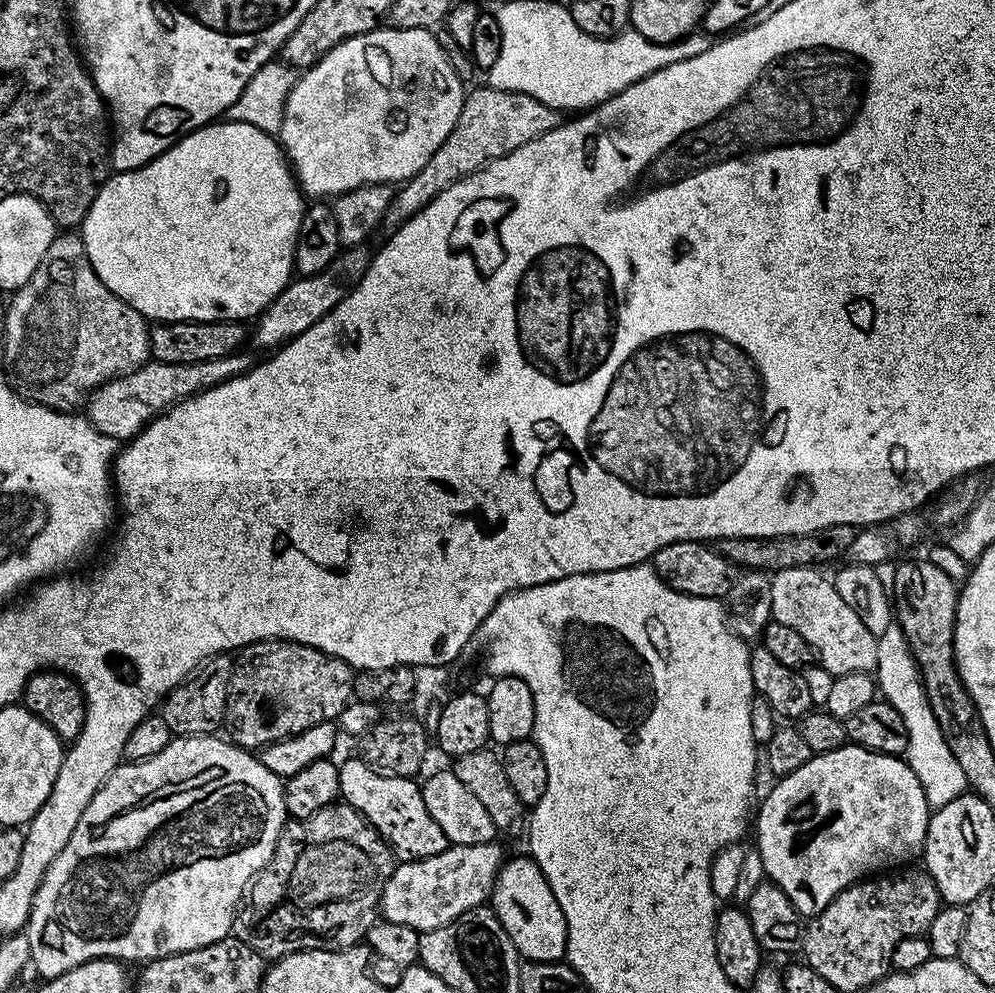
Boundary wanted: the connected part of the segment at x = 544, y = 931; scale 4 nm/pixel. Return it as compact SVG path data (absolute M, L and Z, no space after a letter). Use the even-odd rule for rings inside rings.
M524 856L503 861L493 882L490 907L525 961L563 961L568 950L568 927L562 906L558 906L558 898L554 898L554 890L550 890L546 874L542 874L535 860Z

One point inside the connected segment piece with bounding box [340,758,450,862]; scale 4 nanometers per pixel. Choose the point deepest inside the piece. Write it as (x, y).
(394, 805)

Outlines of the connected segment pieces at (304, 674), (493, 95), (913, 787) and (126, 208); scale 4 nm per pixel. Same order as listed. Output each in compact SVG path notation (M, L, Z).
M293 640L247 644L234 660L224 715L227 735L241 748L263 750L322 722L335 721L353 699L353 679L351 664Z
M491 86L476 88L467 93L464 97L462 114L458 114L458 122L454 130L434 150L434 158L418 170L408 180L403 181L393 191L392 201L384 215L383 227L388 230L395 230L401 224L405 224L414 214L418 214L442 190L454 186L454 182L463 180L465 176L473 176L479 168L484 168L491 160L502 158L518 146L526 146L534 138L538 138L543 132L556 128L562 122L559 111L546 102L538 102L538 98L530 98L530 94L522 94L514 90L502 90Z
M854 743L834 750L833 752L822 752L813 755L806 766L794 770L794 774L779 777L775 781L776 785L768 792L768 797L764 801L759 801L758 811L754 816L754 832L756 828L756 842L754 848L760 852L764 875L771 883L777 884L779 888L794 902L794 906L800 912L801 917L811 918L818 915L822 910L826 910L829 902L840 893L843 888L849 888L867 877L869 874L879 873L881 870L888 870L891 864L900 864L903 860L908 860L911 856L921 855L926 830L928 829L928 817L930 809L926 802L926 794L922 790L922 782L914 774L914 770L909 766L907 759L899 756L887 756L884 752L873 752L871 748L859 748Z
M213 122L203 128L196 128L188 136L182 136L174 146L170 146L158 158L141 168L129 172L118 172L109 175L108 181L101 186L100 193L94 198L90 210L82 225L82 239L86 246L86 254L90 266L94 266L94 274L122 302L134 306L143 314L145 320L235 320L248 322L260 315L289 280L294 276L294 261L296 259L296 239L298 226L302 226L302 218L306 207L306 197L300 190L300 185L294 179L294 173L285 157L283 147L275 135L258 130L242 122Z

